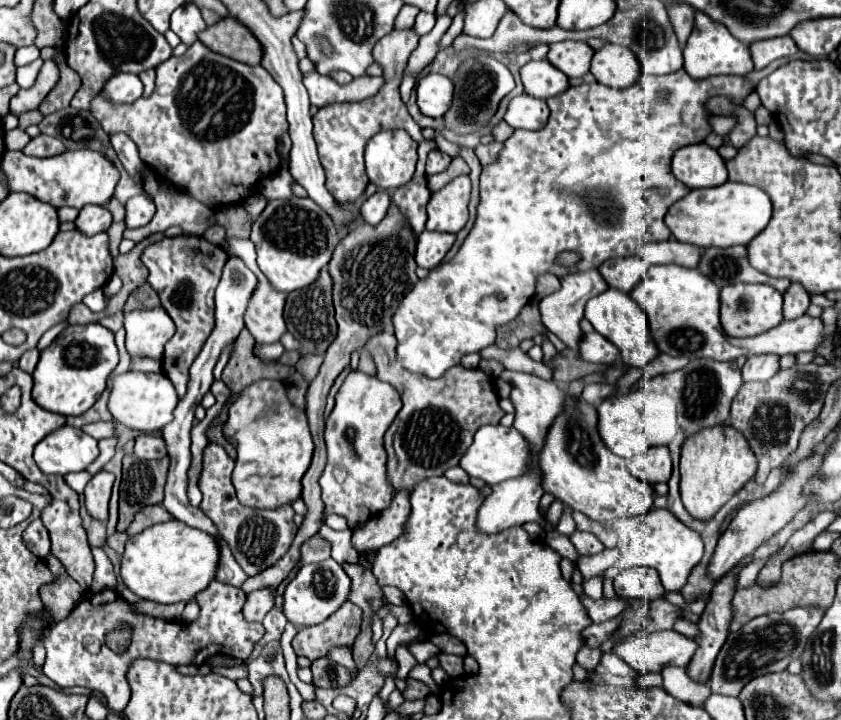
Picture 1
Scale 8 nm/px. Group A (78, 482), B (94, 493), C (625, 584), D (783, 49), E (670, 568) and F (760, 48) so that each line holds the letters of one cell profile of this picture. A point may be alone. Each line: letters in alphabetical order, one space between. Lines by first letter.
A
B
C
D F
E

